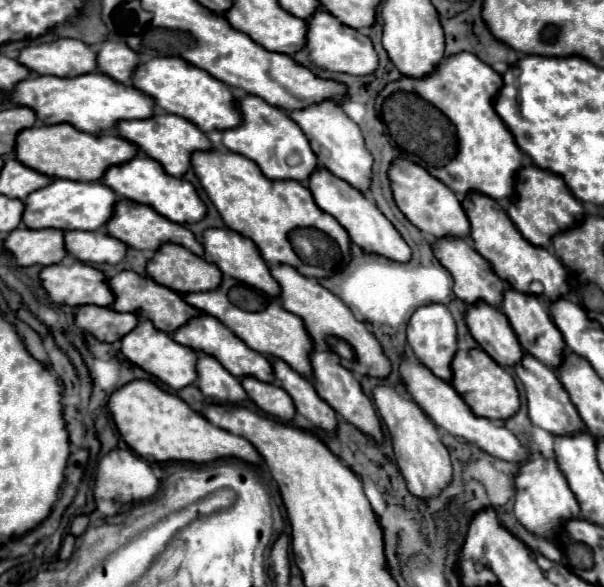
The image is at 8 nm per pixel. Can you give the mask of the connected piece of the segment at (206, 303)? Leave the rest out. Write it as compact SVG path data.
M224 277L220 285L220 289L214 291L204 291L204 293L188 293L184 295L184 299L204 311L206 315L212 315L216 319L220 319L226 327L230 327L250 349L268 355L268 357L276 357L282 359L284 363L288 363L294 371L298 371L304 377L312 377L312 363L310 363L310 355L314 351L312 339L304 327L304 321L296 315L292 315L290 311L284 311L282 303L278 299L274 299L264 311L256 311L256 313L248 313L242 311L238 307L234 307L228 299L228 291L237 283L231 277Z

